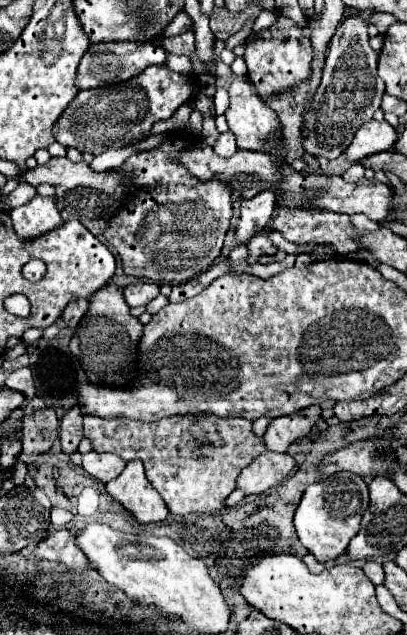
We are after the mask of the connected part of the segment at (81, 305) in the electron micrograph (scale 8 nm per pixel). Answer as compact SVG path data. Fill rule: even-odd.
M76 299L76 301L68 303L68 307L66 307L64 313L62 313L62 319L64 319L66 327L70 327L70 329L74 331L74 329L78 327L80 319L86 315L88 307L90 307L90 301L88 301L88 299Z

